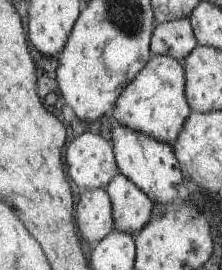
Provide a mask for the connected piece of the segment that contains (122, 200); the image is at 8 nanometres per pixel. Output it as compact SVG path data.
M117 173L107 185L112 198L112 218L116 219L117 229L136 236L149 224L151 198L131 179Z

